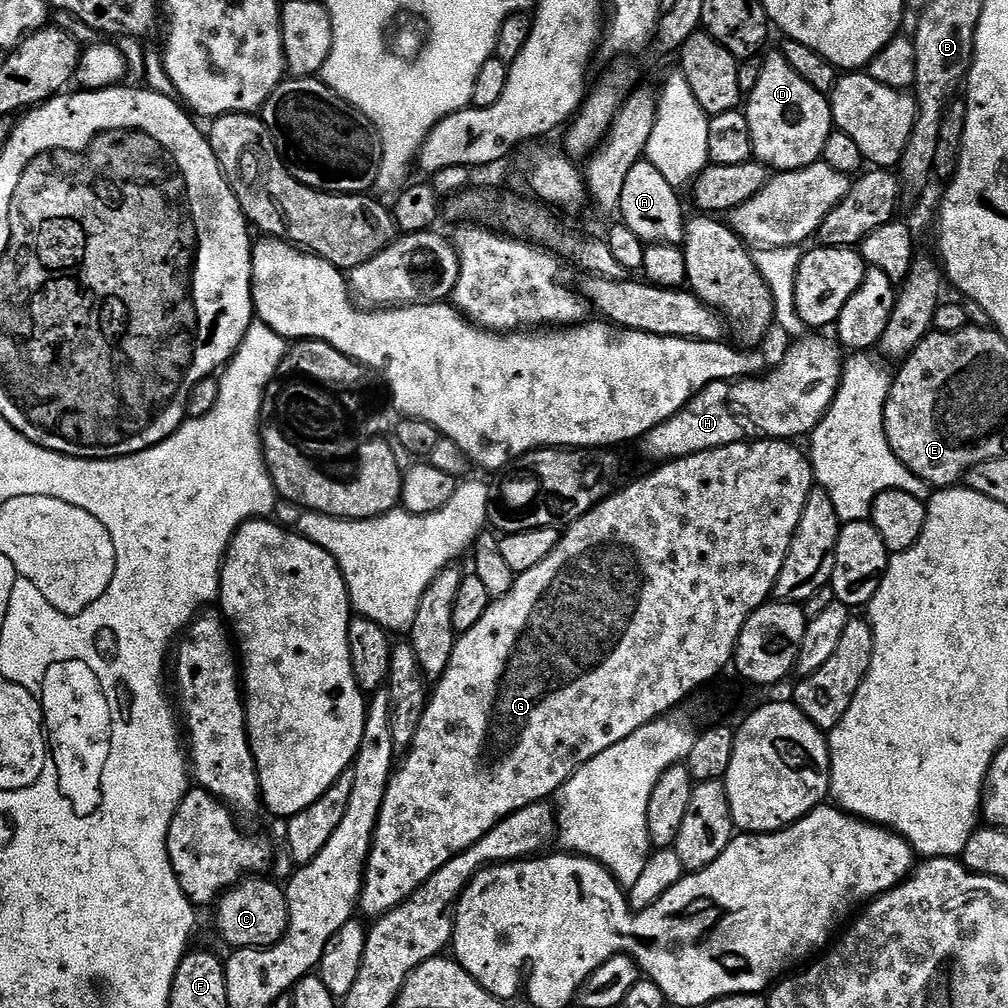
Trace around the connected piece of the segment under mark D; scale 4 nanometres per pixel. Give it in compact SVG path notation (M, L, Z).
M783 51L770 52L763 57L764 65L756 76L756 85L753 86L752 93L749 96L747 93L746 96L746 115L750 122L752 155L769 170L775 170L777 173L797 172L800 168L817 163L823 157L824 147L828 145L828 140L834 131L832 105L825 93L814 90L810 82L804 81L790 67L790 62L786 62Z

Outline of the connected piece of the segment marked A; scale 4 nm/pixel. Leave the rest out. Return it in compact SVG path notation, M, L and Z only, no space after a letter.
M651 159L639 160L626 177L626 186L622 186L622 198L618 209L618 216L624 219L624 224L637 236L649 244L683 245L686 215L680 205L681 193L672 185L672 181L662 178L658 166L654 166Z

